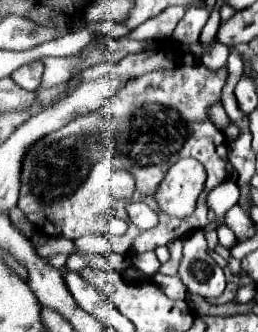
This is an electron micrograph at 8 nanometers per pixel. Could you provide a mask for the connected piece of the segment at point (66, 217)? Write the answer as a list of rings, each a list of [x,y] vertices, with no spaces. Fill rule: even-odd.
[[[180,63],[174,71],[152,71],[142,77],[132,79],[116,97],[110,99],[106,107],[96,113],[78,117],[64,125],[62,129],[38,139],[24,155],[24,165],[20,171],[20,197],[18,209],[28,217],[38,231],[44,231],[48,237],[66,237],[74,239],[70,231],[70,221],[78,217],[78,203],[82,203],[82,187],[88,179],[88,147],[94,143],[106,145],[112,149],[120,169],[132,173],[136,189],[132,201],[142,201],[150,209],[158,211],[158,227],[140,233],[138,227],[128,223],[128,231],[120,237],[112,237],[112,249],[124,257],[136,253],[154,251],[160,245],[168,245],[174,239],[180,239],[184,233],[184,223],[188,219],[176,219],[164,215],[154,199],[156,189],[166,177],[170,165],[182,157],[198,159],[208,173],[204,193],[198,197],[196,213],[190,217],[190,231],[200,229],[208,223],[206,215],[206,195],[218,183],[224,181],[226,163],[228,163],[228,141],[222,131],[216,135],[216,127],[210,123],[206,111],[212,103],[220,101],[220,91],[226,81],[226,69],[212,73],[202,63],[184,65]]]

